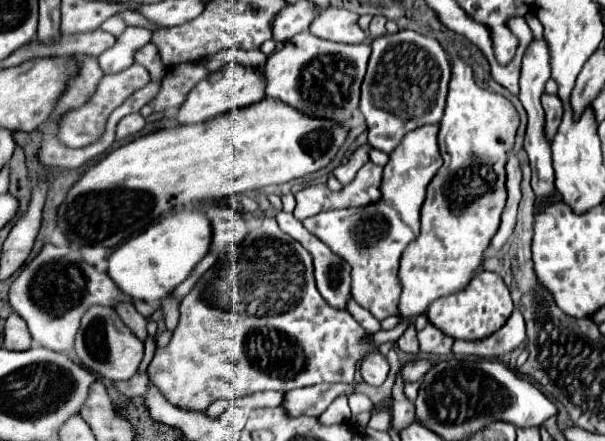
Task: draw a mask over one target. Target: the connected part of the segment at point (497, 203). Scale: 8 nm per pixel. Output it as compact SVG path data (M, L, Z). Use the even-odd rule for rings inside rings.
M461 57L453 59L447 107L439 125L441 125L439 149L443 157L443 167L437 171L437 175L431 179L427 187L427 197L421 207L421 233L413 243L407 245L399 261L399 285L401 285L399 315L401 317L417 317L435 299L457 293L469 283L473 271L481 265L483 251L489 247L489 241L499 227L499 217L507 197L503 187L505 159L507 159L507 151L515 143L519 117L513 105L505 97L489 93L487 89L475 83L471 67Z

